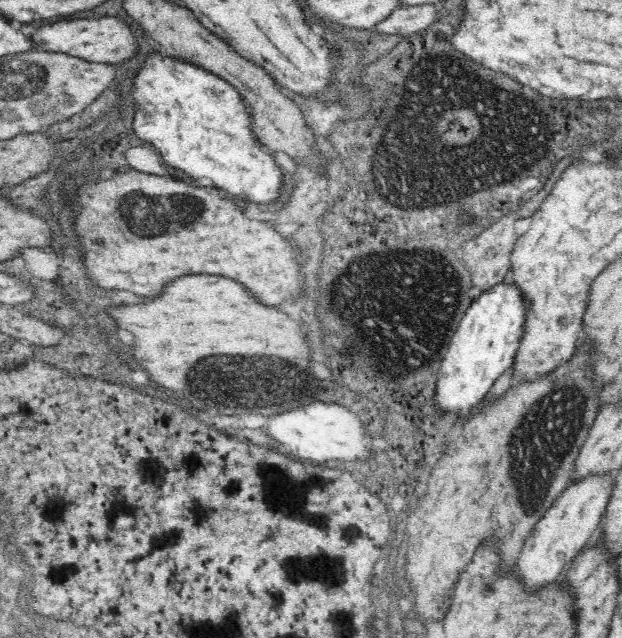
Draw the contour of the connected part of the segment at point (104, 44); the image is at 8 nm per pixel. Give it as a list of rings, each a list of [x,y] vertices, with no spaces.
[[[106,16],[100,20],[70,20],[58,22],[52,26],[44,26],[38,34],[32,36],[36,40],[36,48],[42,52],[62,52],[68,56],[80,56],[90,62],[110,62],[122,64],[126,58],[138,54],[138,40],[126,22],[120,22],[116,16]]]

